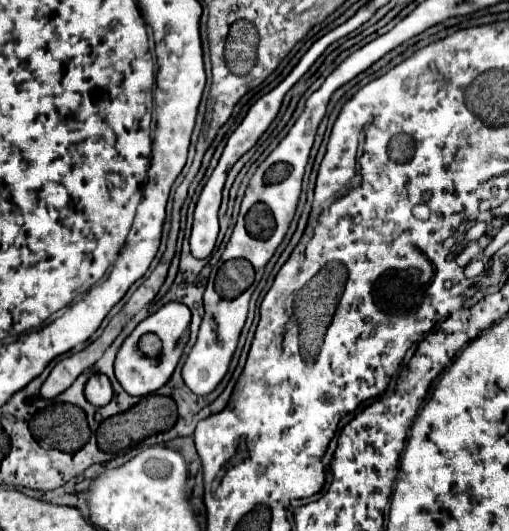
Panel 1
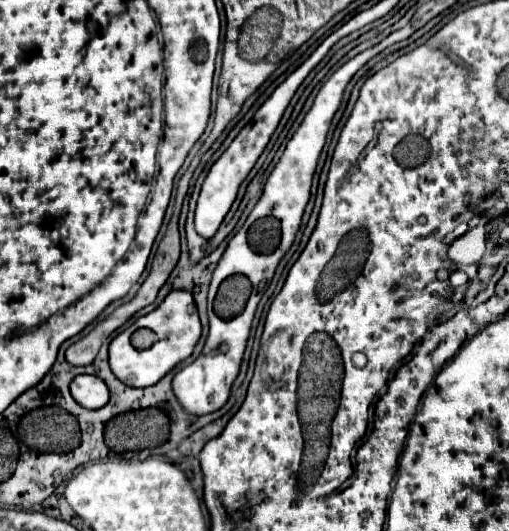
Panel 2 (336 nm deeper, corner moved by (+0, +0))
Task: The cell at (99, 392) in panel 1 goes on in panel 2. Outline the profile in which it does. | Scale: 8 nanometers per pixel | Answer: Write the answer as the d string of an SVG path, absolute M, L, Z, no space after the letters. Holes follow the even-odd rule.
M77 376L71 382L71 394L83 408L103 408L109 402L107 384L99 376Z

